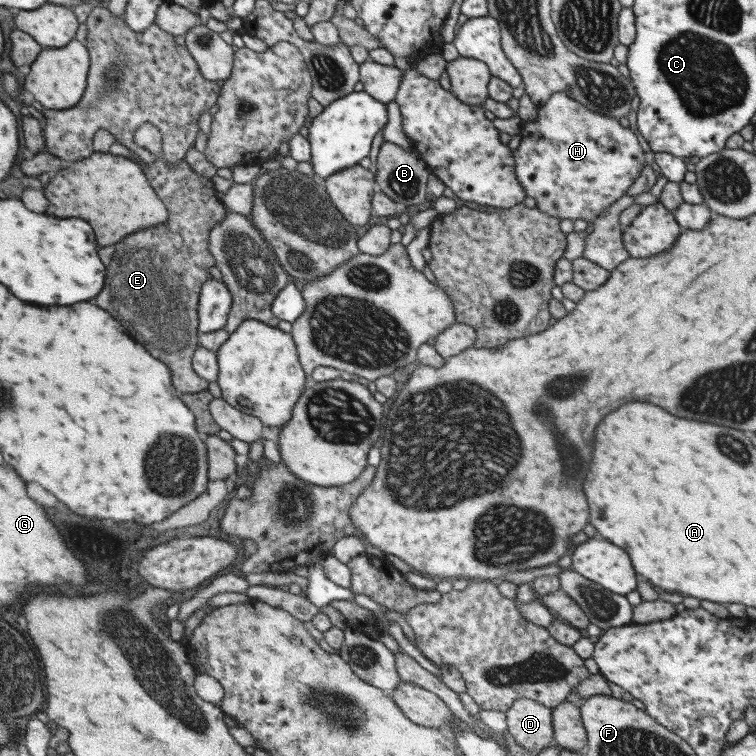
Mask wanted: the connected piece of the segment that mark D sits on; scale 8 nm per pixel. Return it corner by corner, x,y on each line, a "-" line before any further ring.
515,699
504,712
506,730
518,745
537,754
543,747
555,744
551,711
537,701

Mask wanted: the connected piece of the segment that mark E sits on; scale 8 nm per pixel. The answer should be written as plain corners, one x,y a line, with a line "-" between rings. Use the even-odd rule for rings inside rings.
158,159
150,166
151,170
143,168
143,172
167,209
167,220
157,228
125,236
115,246
115,252
111,246
97,250
103,264
109,264
113,254
113,264
105,272
105,288
89,302
111,312
117,322
127,326
125,332
129,336
167,366
179,394
193,394
205,390
208,383
195,374
191,364
192,354
199,345
198,294
201,285
210,278
209,266
214,264
208,252
208,232
225,216
226,209
215,197
210,179
194,173
184,160
165,167

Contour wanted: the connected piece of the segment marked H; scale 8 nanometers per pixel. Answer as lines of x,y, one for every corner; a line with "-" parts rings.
565,92
551,94
545,104
537,108
535,121
520,123
518,134
519,145
512,152
518,183
523,187
525,196
535,199
535,207
558,219
574,221
581,218
587,225
593,224
609,204
626,194
645,166
644,152
629,128
621,126
616,118
589,111

